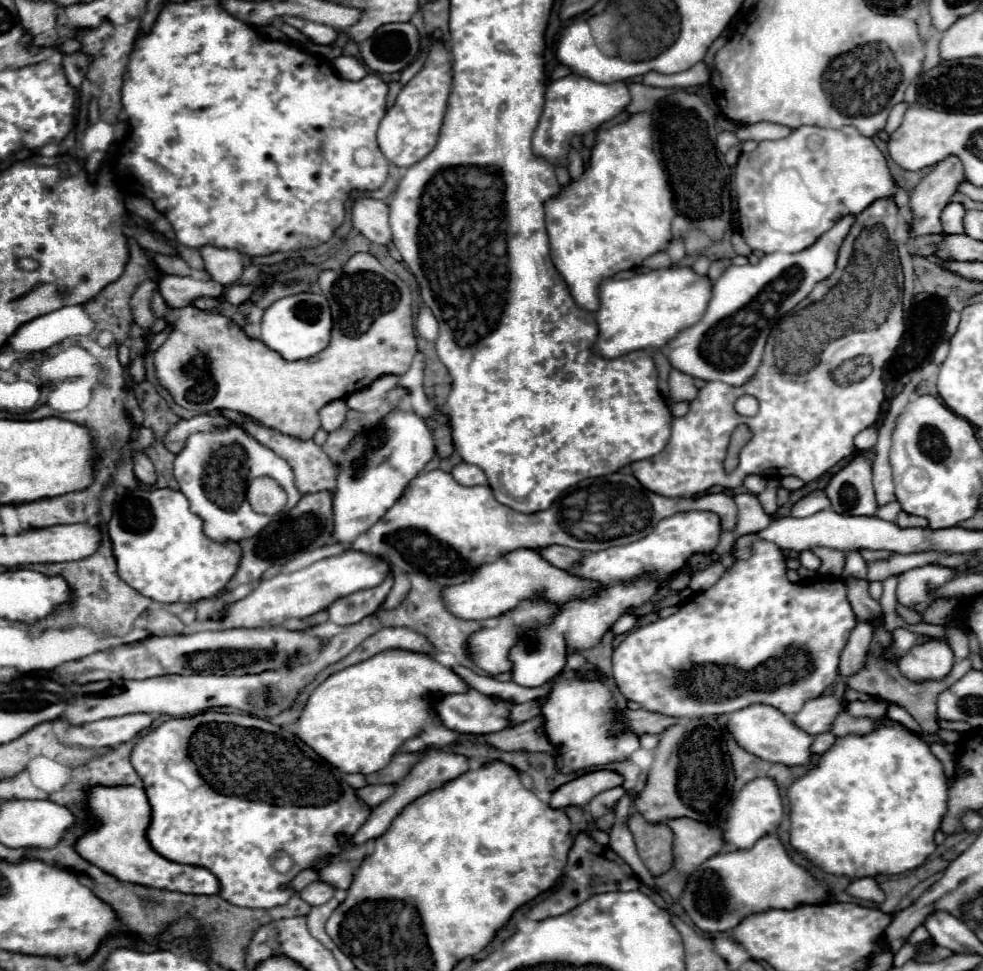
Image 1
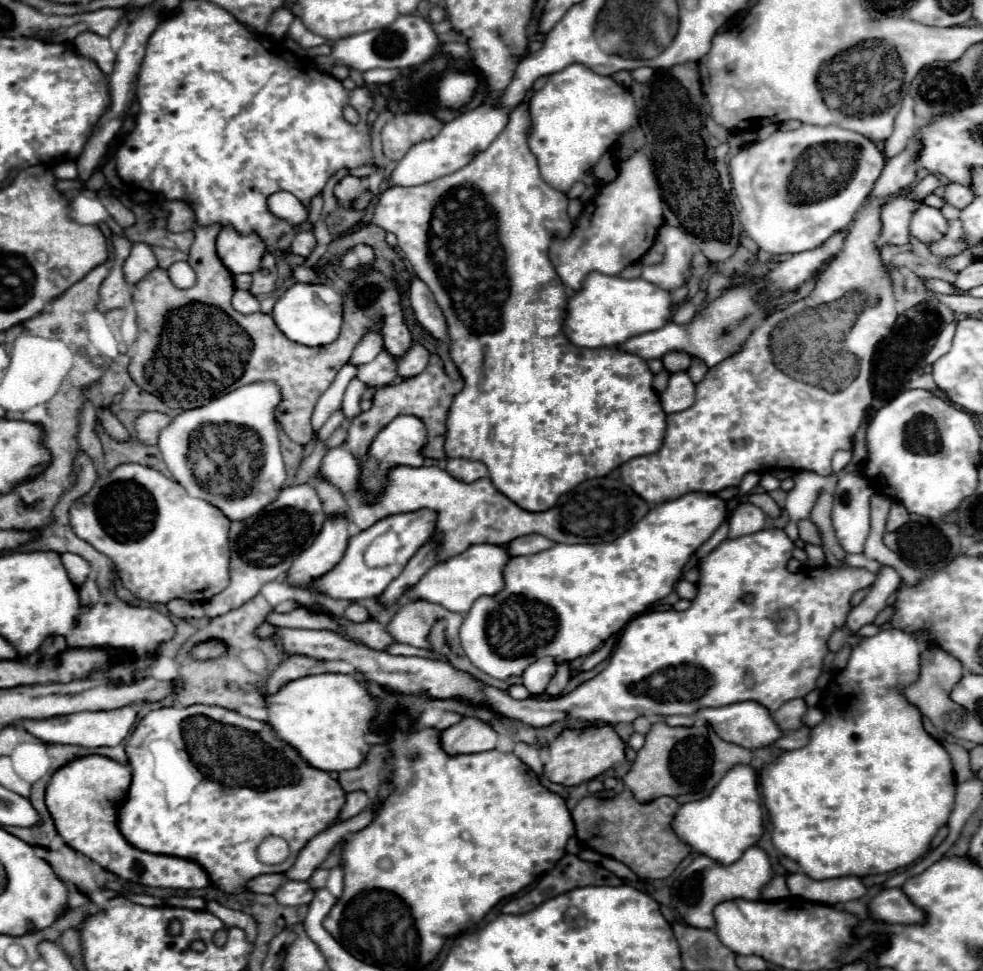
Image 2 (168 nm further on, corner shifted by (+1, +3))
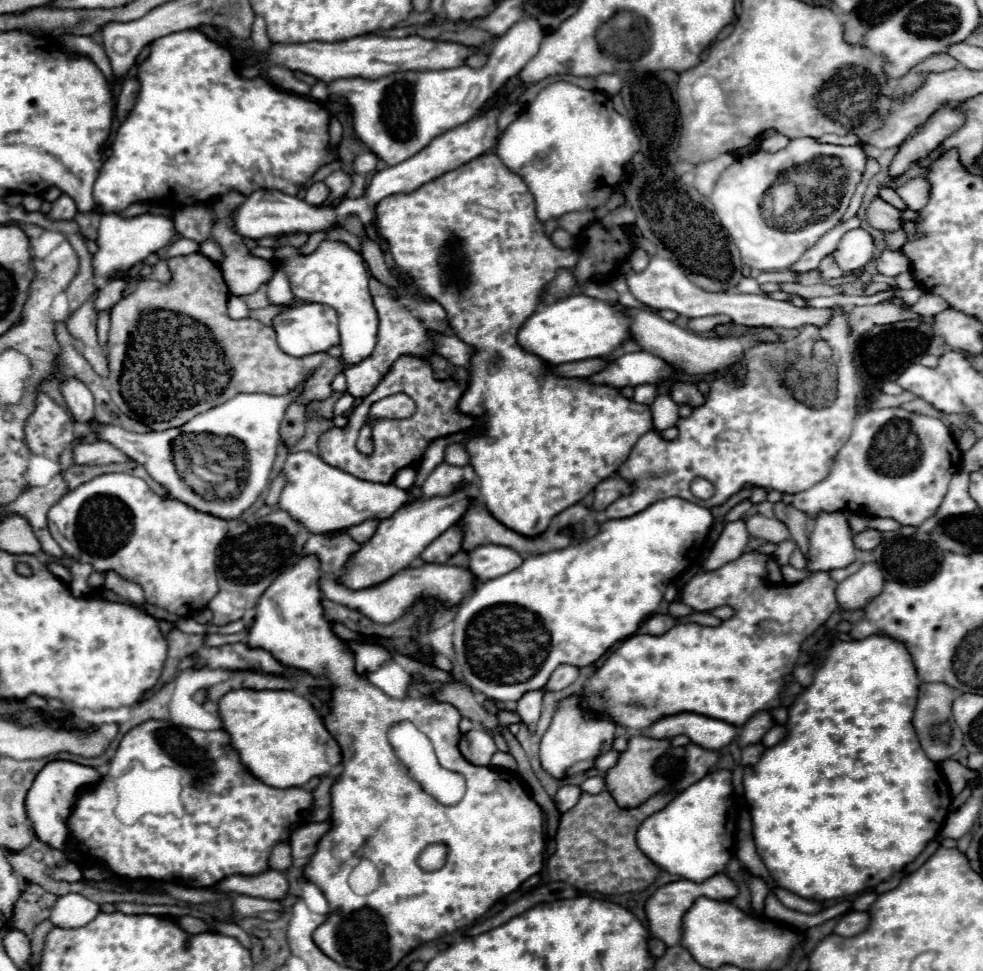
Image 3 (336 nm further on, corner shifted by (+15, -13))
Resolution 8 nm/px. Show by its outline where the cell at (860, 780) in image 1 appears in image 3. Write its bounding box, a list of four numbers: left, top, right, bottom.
[742,634,952,902]

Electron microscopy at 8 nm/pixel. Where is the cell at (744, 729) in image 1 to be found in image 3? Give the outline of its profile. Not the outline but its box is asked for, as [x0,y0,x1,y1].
[648,712,738,750]

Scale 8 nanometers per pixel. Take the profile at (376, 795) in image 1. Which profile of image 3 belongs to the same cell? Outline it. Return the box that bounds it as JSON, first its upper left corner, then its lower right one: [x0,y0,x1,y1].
[290,822,330,860]

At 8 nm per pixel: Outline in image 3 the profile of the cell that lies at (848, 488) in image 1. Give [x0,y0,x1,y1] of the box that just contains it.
[806,512,856,570]

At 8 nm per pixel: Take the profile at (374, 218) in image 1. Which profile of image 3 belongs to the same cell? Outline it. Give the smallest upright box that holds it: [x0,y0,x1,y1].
[304,182,330,206]

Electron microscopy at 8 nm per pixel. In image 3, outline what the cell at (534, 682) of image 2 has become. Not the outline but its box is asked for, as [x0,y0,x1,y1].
[516,690,542,732]

